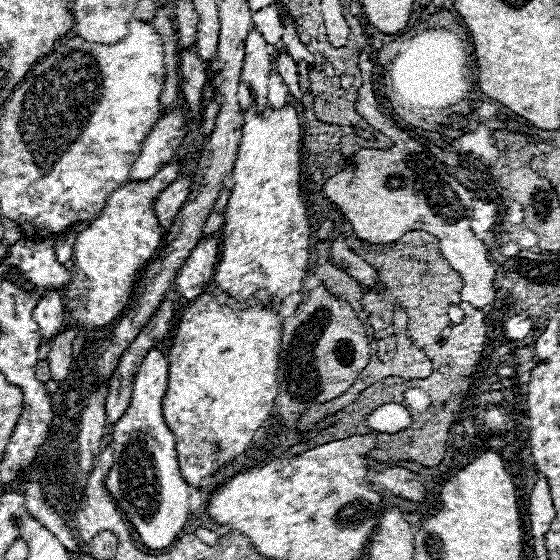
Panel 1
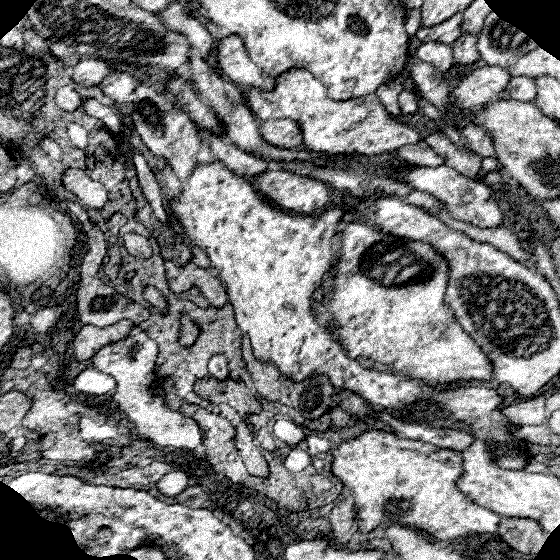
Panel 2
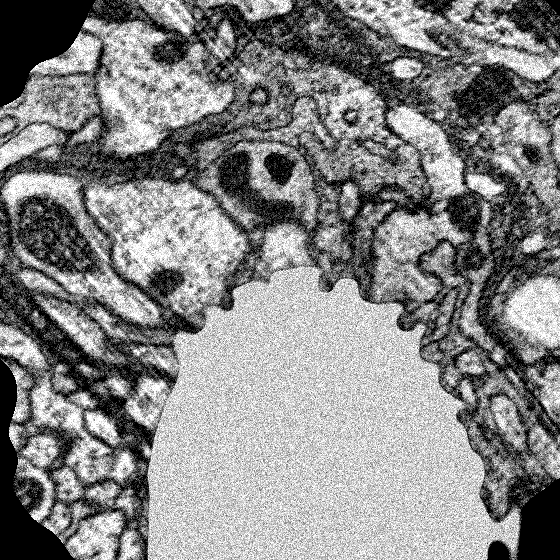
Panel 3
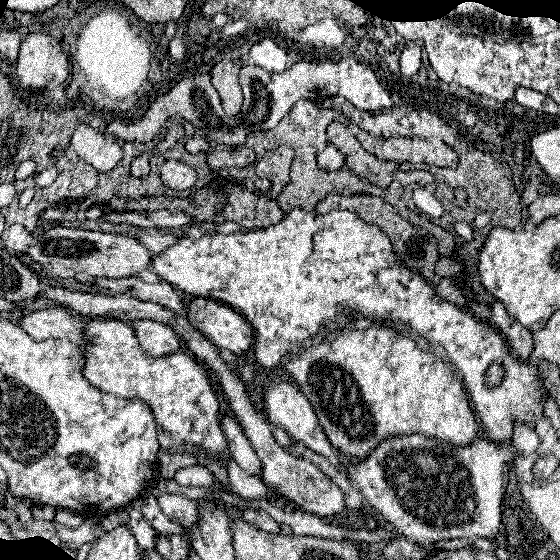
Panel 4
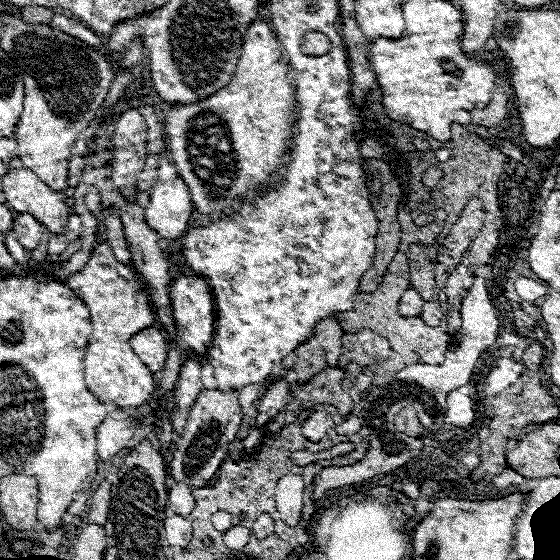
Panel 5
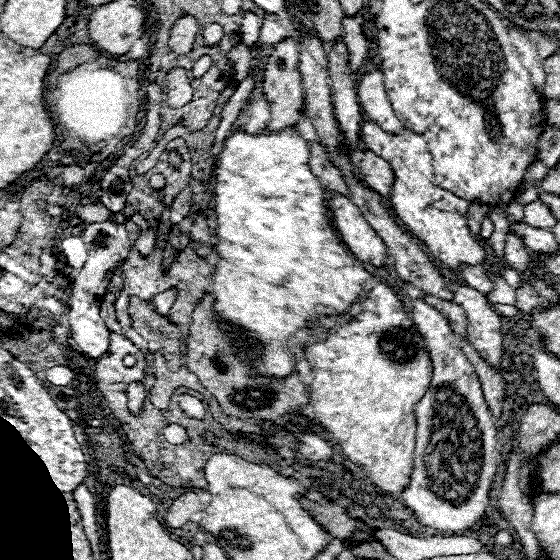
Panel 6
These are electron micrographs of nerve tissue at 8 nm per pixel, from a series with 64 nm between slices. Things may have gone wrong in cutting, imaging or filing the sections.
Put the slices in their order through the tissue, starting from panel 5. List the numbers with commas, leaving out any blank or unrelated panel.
5, 4, 2, 6, 3, 1

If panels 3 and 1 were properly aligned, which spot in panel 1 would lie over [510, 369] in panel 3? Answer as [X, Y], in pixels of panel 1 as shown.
[366, 51]

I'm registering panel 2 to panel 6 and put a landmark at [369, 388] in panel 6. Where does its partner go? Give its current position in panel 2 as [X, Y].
[375, 314]

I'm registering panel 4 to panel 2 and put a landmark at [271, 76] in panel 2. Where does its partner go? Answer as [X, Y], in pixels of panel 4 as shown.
[90, 351]

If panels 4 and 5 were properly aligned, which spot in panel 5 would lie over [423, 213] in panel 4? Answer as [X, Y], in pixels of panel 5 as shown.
[411, 202]

